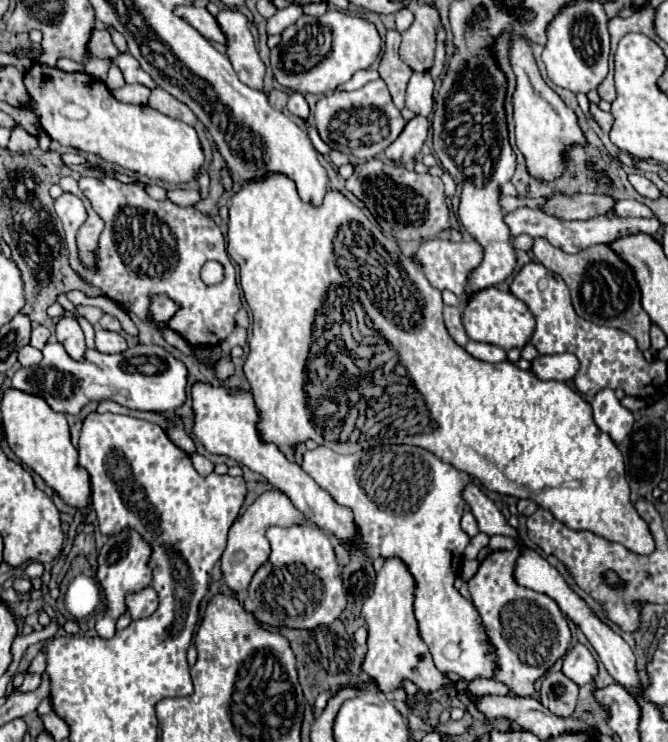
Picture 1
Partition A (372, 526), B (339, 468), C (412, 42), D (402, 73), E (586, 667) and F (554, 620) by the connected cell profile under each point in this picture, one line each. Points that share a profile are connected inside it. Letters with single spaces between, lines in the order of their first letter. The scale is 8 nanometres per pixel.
A B
C
D
E
F

